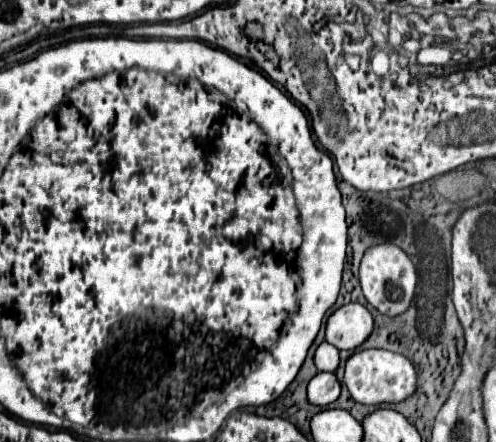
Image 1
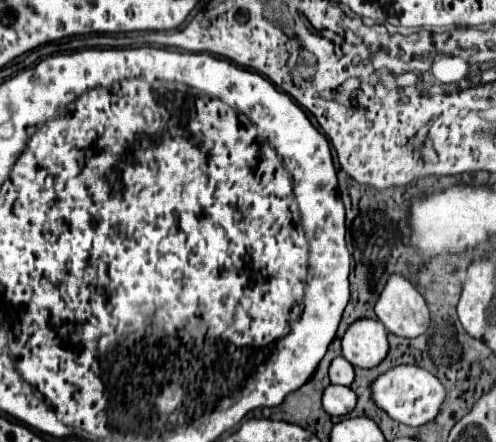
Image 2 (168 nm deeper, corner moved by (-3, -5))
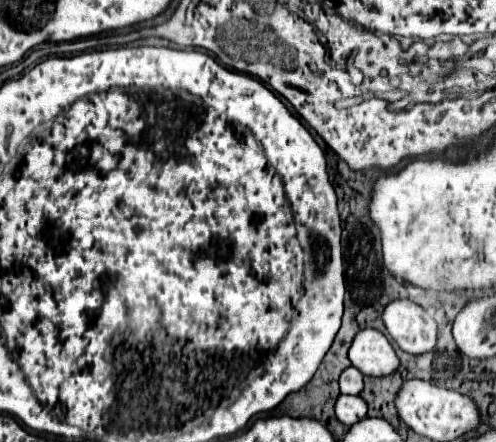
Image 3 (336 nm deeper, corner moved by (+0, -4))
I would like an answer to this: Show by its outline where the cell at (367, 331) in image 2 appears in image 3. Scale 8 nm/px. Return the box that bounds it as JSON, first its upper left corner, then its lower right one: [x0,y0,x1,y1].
[348,328,400,376]

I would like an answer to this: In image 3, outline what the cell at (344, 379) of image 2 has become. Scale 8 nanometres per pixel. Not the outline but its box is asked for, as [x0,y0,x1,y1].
[340,366,364,396]

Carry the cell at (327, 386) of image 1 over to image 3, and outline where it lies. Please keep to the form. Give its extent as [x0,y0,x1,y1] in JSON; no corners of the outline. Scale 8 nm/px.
[336,396,368,426]

